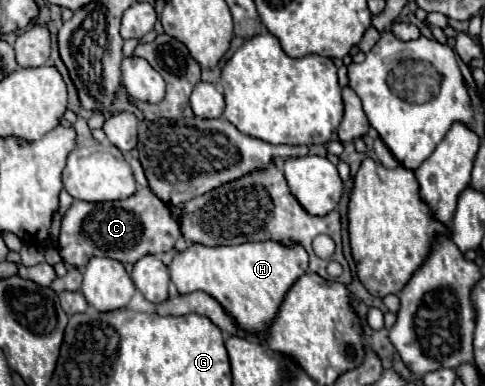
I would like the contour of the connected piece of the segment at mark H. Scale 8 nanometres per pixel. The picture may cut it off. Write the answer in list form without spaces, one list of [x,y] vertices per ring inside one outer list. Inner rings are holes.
[[[277,242],[219,246],[215,250],[207,250],[207,246],[189,246],[185,252],[175,254],[169,272],[177,294],[191,294],[197,290],[209,294],[223,306],[247,338],[263,342],[289,288],[307,272],[307,252],[301,246],[289,250]]]

